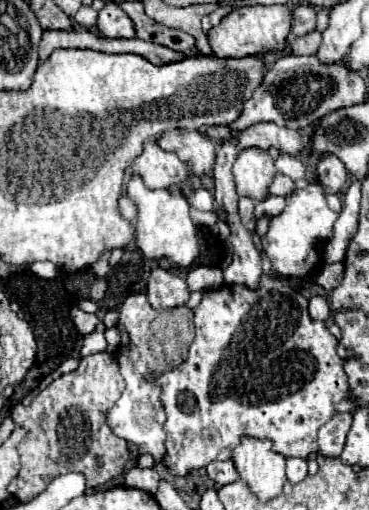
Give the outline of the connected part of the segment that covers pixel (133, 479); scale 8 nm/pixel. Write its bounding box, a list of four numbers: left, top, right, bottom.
[126,467,158,493]

